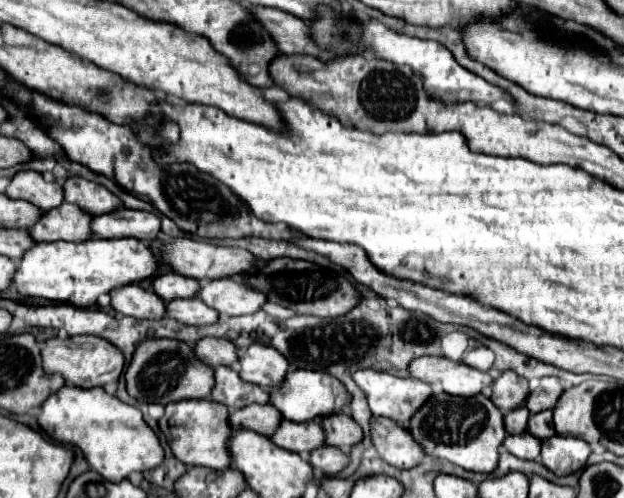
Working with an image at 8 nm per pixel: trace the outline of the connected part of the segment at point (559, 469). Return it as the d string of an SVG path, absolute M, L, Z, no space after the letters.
M552 436L542 440L542 464L552 470L556 476L568 476L586 466L590 456L590 446L578 438Z

